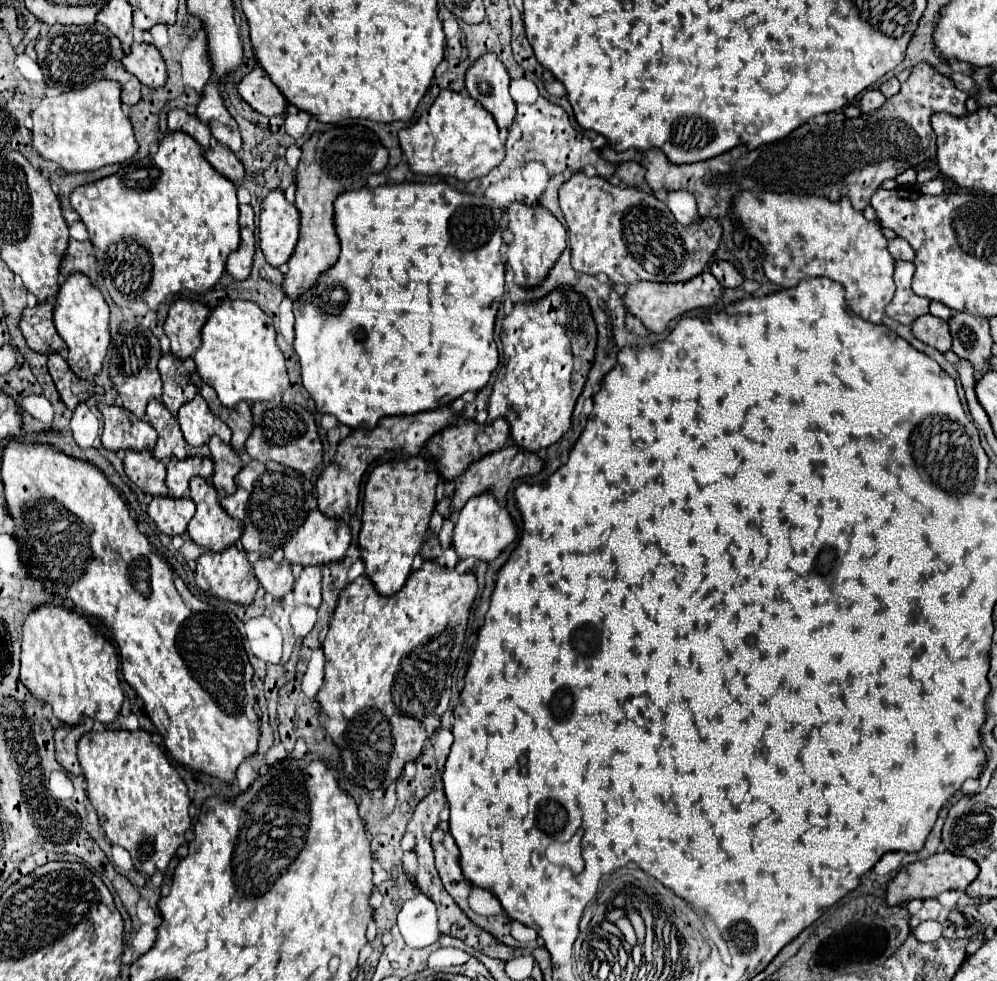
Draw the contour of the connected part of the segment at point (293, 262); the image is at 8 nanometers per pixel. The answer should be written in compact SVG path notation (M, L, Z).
M361 125L333 127L323 133L313 133L301 147L301 159L297 167L297 193L295 207L301 215L299 243L287 261L287 273L283 279L283 291L291 301L297 301L309 291L323 271L327 271L339 257L339 237L333 225L333 201L337 195L349 189L361 189L367 185L367 177L381 173L387 165L387 151L379 143L377 135Z

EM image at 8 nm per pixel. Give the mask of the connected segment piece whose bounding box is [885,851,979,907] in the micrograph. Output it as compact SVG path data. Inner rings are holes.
M949 851L945 853L935 853L923 861L915 861L915 863L909 863L905 867L901 867L901 871L887 883L887 905L893 907L893 905L901 905L901 903L907 903L911 899L935 899L939 893L943 891L951 891L951 889L957 889L957 891L965 891L967 885L977 877L977 863L967 859L967 857L957 857Z

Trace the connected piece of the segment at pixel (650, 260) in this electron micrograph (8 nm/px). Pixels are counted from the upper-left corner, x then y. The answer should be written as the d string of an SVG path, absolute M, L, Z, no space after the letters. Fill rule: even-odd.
M583 171L573 173L571 179L561 185L561 189L559 189L559 207L561 207L563 217L567 221L567 233L569 233L569 243L571 243L571 267L579 273L585 273L585 275L605 273L611 283L625 283L627 285L627 283L635 283L635 281L655 281L655 283L683 283L683 281L689 281L695 275L703 273L705 265L715 255L715 251L719 247L719 241L721 241L721 223L691 223L691 225L685 227L681 223L675 223L675 219L671 217L667 205L663 201L659 201L655 195L639 191L635 187L615 187L607 179L603 179L599 175L587 177Z

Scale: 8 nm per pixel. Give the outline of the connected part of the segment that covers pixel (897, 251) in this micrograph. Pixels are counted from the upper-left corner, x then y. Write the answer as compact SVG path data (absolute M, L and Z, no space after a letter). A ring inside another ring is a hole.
M893 237L887 241L887 247L889 247L889 253L893 255L893 259L901 259L901 261L913 261L915 253L913 249L909 247L909 243L901 237Z

